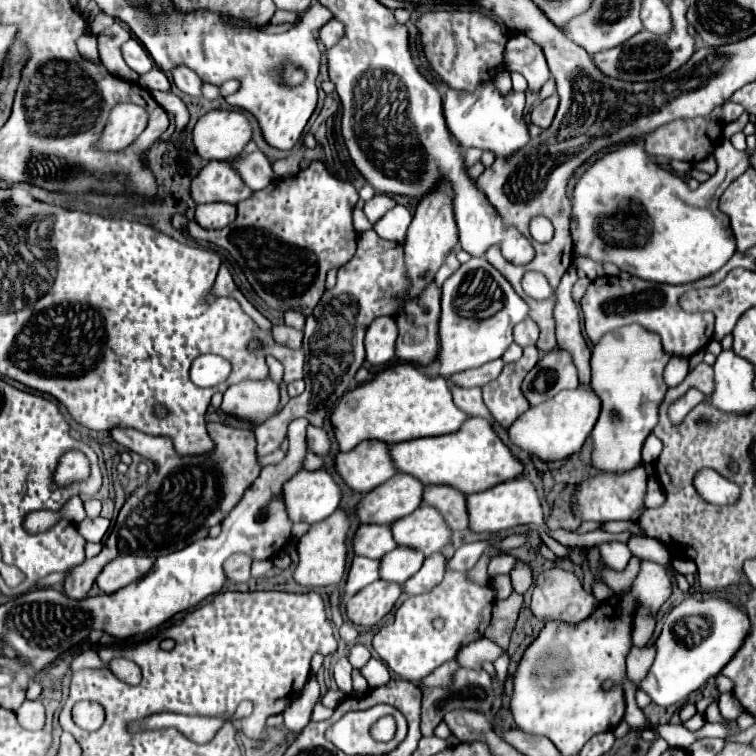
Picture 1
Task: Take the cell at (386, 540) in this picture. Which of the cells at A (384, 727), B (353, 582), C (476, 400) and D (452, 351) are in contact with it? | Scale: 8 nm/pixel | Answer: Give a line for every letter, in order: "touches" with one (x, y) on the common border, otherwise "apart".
A: apart
B: touches (367, 557)
C: apart
D: apart

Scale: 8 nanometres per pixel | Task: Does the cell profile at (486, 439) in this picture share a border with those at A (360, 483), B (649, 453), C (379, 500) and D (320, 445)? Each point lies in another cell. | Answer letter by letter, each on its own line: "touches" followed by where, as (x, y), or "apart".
A: touches (391, 459)
B: apart
C: touches (412, 476)
D: apart

